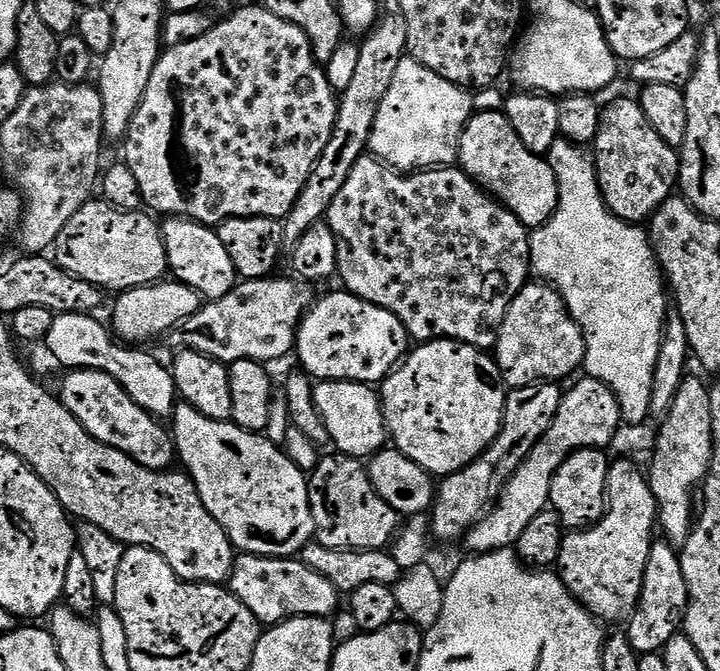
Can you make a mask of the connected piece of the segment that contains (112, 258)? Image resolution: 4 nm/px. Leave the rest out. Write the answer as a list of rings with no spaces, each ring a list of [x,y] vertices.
[[[93,198],[66,222],[62,234],[58,234],[54,245],[56,265],[112,294],[158,284],[169,271],[164,233],[155,219],[147,211],[123,212],[103,198]]]

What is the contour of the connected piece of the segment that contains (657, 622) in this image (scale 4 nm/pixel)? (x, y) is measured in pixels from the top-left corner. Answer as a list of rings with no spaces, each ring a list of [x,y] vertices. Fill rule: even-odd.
[[[653,543],[650,562],[646,562],[642,594],[626,624],[628,640],[639,654],[660,652],[681,631],[688,614],[688,587],[682,574],[680,552],[671,543],[663,543]]]

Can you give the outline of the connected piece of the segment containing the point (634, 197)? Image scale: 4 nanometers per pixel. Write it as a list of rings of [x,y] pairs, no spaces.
[[[639,99],[605,103],[594,141],[596,173],[606,206],[619,220],[637,226],[651,221],[652,215],[677,191],[680,157],[650,126]]]

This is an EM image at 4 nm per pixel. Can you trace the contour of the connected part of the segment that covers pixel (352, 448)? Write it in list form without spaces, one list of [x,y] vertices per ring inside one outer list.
[[[322,380],[314,387],[314,402],[322,422],[326,422],[328,438],[339,455],[353,456],[361,462],[376,455],[389,443],[384,408],[380,405],[379,391],[371,384],[355,384],[349,380]]]

